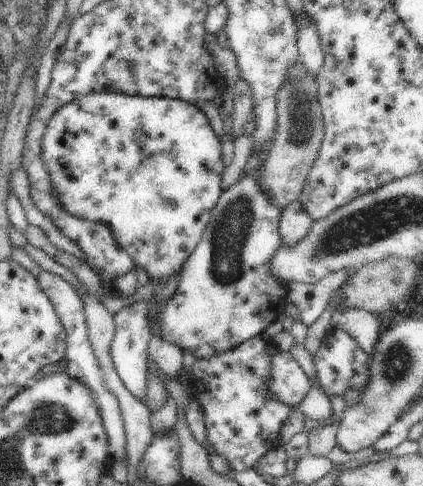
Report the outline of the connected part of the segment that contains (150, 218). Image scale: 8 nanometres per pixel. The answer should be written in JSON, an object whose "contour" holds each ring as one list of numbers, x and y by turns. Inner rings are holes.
{"contour":[[107,91,81,95,60,106,53,113,45,127,40,145,42,163,49,173,54,196,58,200,57,207,61,207,66,213,72,214,74,217,107,225,112,230,119,246,131,255,135,266,145,270,147,276,149,276,148,282,167,282,180,272,182,264,193,254,195,247,199,244,204,228,211,218,212,210,218,203,223,191,221,189,221,173,225,166,222,161,222,142,220,136,213,131,209,118,199,104,169,97,142,97]]}

